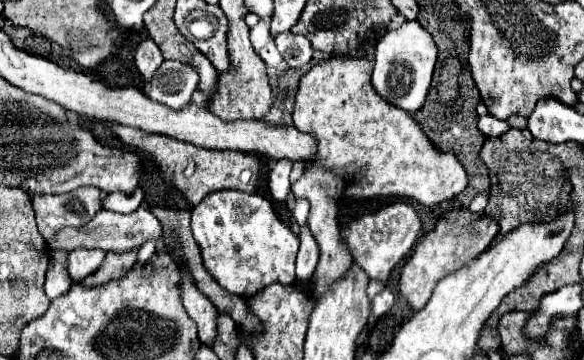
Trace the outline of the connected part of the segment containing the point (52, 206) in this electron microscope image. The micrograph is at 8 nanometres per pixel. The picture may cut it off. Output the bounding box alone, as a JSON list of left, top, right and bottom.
[29,187,101,243]

